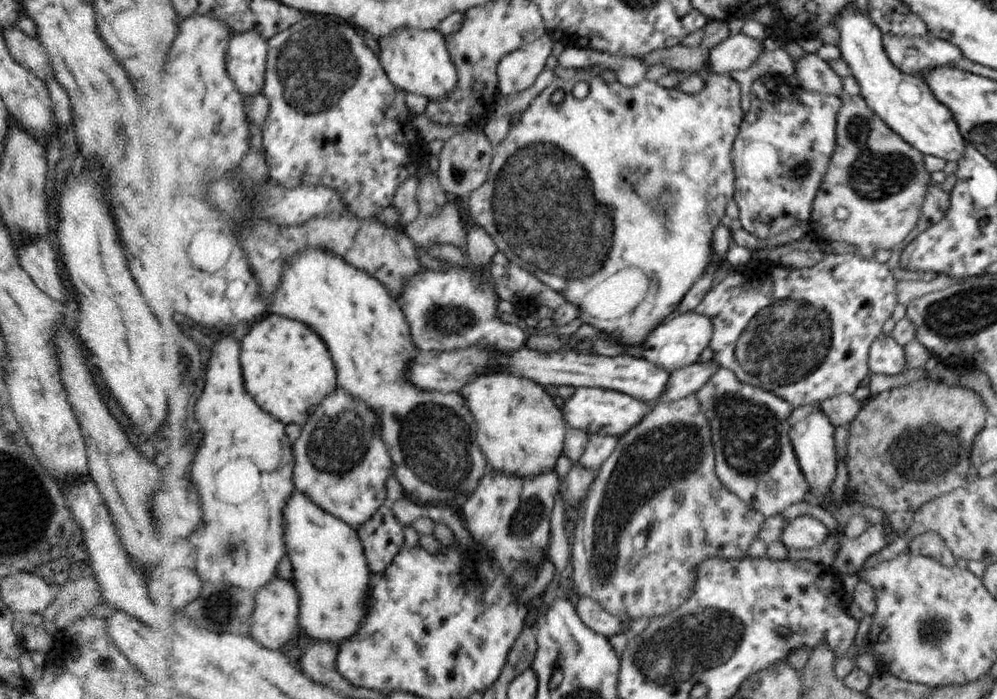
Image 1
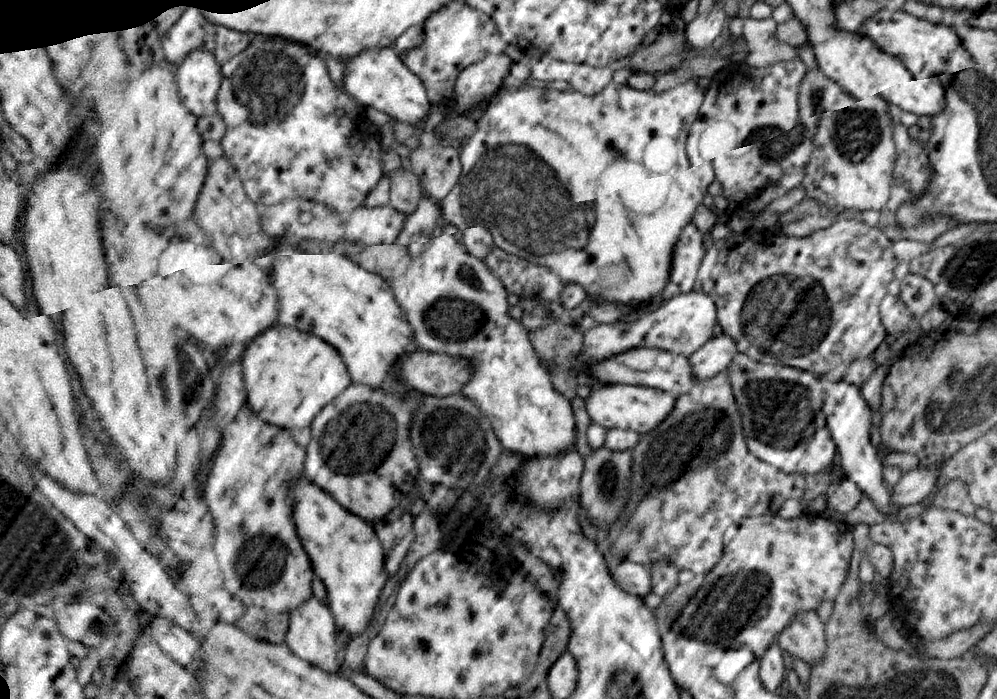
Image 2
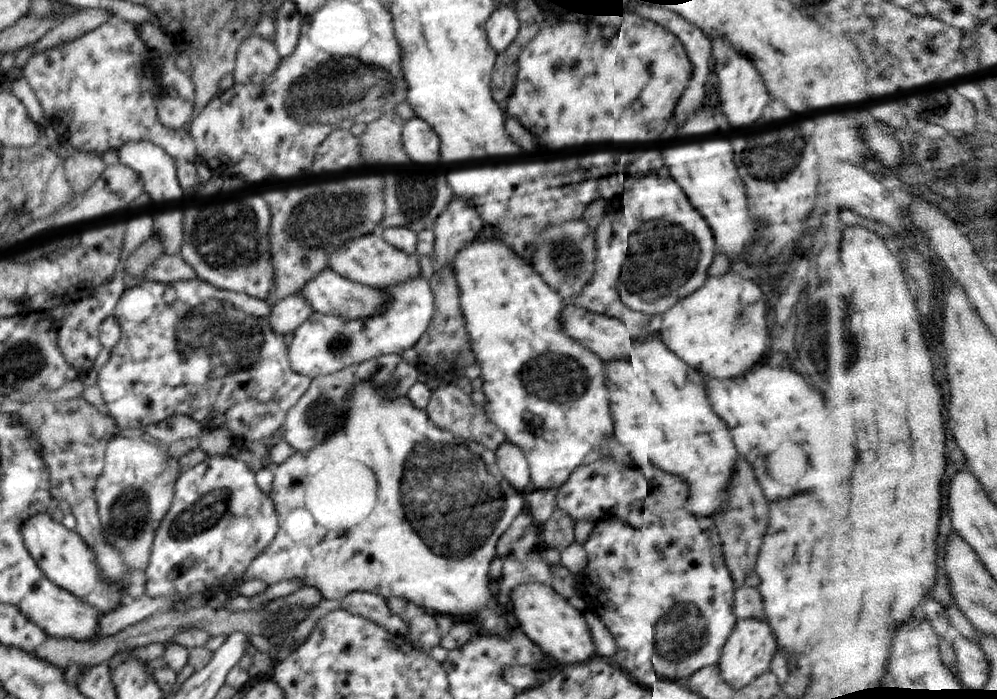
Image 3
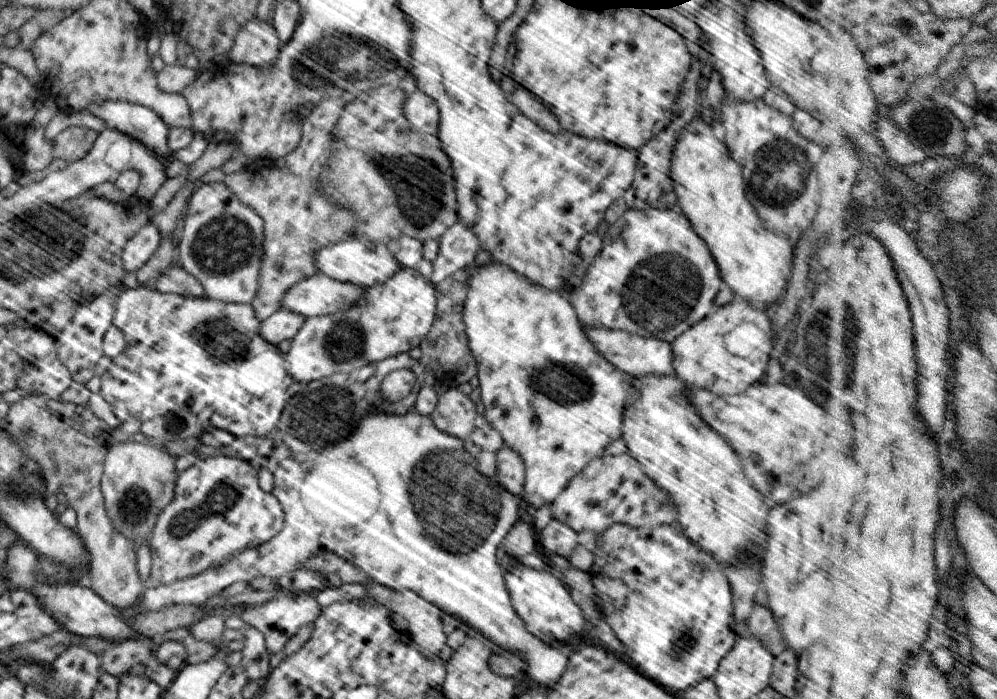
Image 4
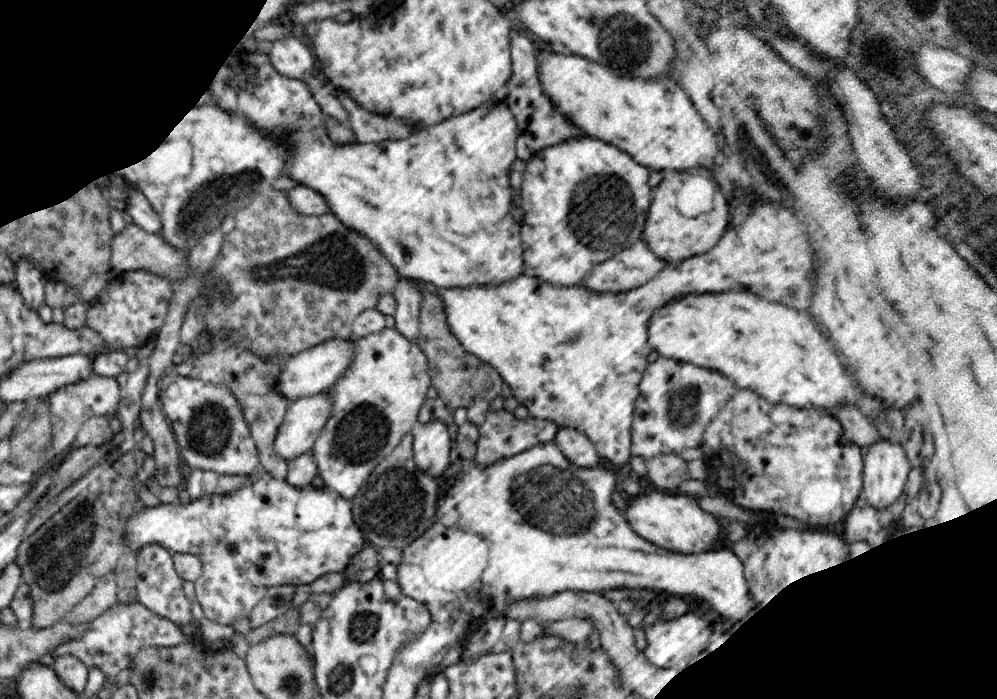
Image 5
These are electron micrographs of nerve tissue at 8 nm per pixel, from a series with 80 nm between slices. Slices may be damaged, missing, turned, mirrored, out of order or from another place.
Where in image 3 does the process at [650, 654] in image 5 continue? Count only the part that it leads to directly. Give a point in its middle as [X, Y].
[476, 680]

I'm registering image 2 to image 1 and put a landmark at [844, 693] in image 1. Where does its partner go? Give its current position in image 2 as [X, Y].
[873, 651]

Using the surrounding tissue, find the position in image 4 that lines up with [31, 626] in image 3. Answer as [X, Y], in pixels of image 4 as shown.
[31, 620]

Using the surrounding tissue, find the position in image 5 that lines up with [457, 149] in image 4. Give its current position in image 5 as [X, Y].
[348, 210]

